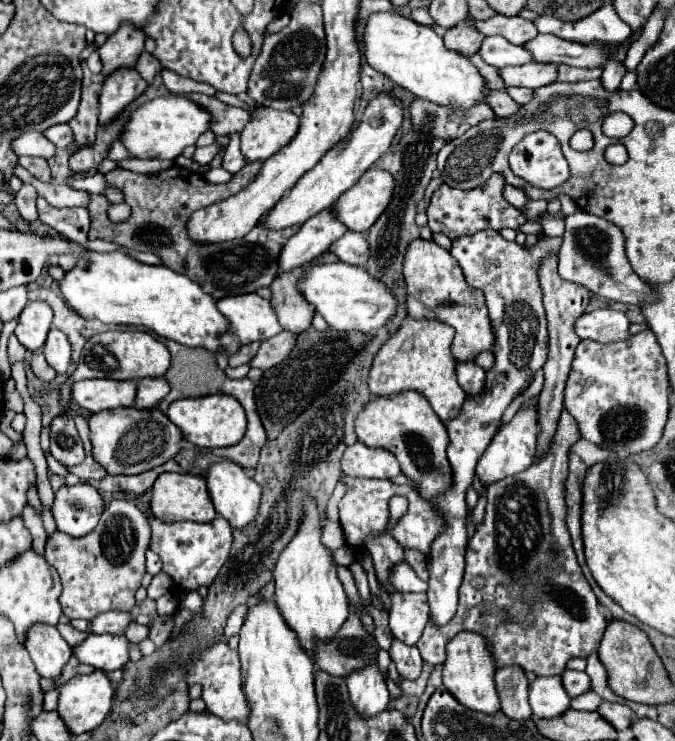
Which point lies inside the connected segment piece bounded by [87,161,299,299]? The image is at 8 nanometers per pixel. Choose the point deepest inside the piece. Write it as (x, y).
(162, 203)

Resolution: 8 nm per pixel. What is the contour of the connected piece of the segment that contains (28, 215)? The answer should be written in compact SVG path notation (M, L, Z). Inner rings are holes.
M25 183L21 187L21 191L15 195L15 205L17 205L17 209L25 221L37 221L35 199L37 199L37 191L29 183Z

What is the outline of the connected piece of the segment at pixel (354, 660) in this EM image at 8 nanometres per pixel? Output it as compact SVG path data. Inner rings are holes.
M351 603L349 617L343 623L343 629L335 635L335 641L319 645L319 651L315 653L315 665L331 675L347 677L353 671L369 667L377 653L377 641L367 633L361 623L361 611Z

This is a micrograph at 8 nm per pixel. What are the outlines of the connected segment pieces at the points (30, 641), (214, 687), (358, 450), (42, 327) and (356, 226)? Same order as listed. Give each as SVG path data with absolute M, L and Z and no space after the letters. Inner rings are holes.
M35 625L27 635L25 649L35 663L35 669L41 677L49 677L53 681L61 679L61 671L71 657L71 647L59 635L57 627Z
M221 637L211 649L207 649L199 659L195 659L191 671L189 671L189 685L201 683L203 685L203 701L211 713L217 717L223 717L225 721L229 719L239 719L241 723L247 723L247 703L245 695L241 691L241 665L239 665L239 655L237 651L231 651L227 647L225 637Z
M361 441L347 447L341 457L341 469L345 475L367 479L391 479L401 473L399 463L391 453L383 453L383 449L367 449Z
M29 301L23 313L19 315L19 323L15 327L19 343L27 351L41 349L47 331L51 329L51 321L53 321L53 311L45 301Z
M371 167L363 177L339 197L333 213L351 231L365 233L389 207L395 193L395 179L379 167Z

